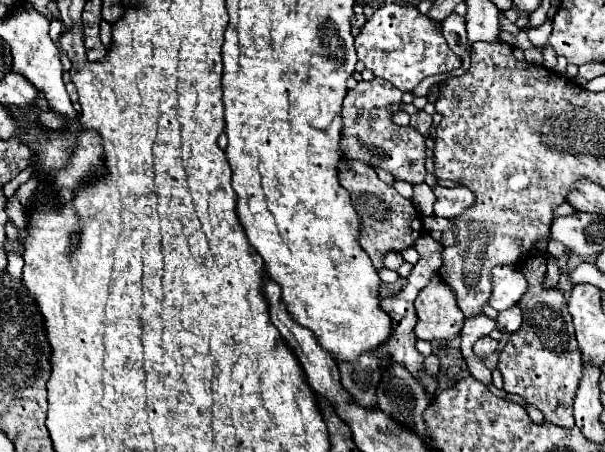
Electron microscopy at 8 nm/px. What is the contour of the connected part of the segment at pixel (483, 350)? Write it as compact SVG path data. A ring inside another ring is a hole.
M480 337L476 343L474 343L474 347L472 347L472 351L474 351L474 355L478 355L478 357L488 357L490 353L494 353L498 349L498 341L494 341L492 337Z

